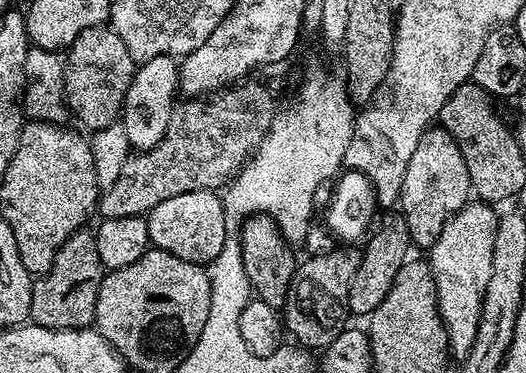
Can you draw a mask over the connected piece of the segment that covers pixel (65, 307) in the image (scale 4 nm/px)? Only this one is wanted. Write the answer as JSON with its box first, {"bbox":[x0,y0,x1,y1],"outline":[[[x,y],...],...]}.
{"bbox":[30,226,105,328],"outline":[[[84,226],[78,228],[70,238],[68,238],[63,245],[57,250],[57,254],[53,258],[53,264],[49,266],[49,270],[45,273],[42,273],[32,283],[31,286],[31,318],[30,323],[37,324],[41,328],[91,328],[95,322],[95,307],[97,306],[97,290],[101,286],[101,282],[103,281],[105,275],[105,269],[103,267],[103,263],[101,262],[101,258],[97,254],[97,242],[95,241],[94,231],[90,227]]]}

